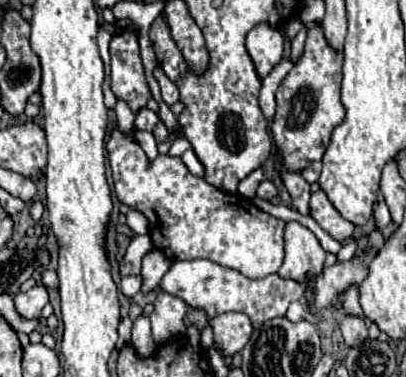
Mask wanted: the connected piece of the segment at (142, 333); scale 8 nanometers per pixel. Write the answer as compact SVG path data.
M139 315L135 321L133 321L133 337L131 337L131 343L135 345L135 351L141 355L141 357L149 357L151 353L155 353L157 345L153 341L153 335L151 335L151 321L149 321L149 315Z

